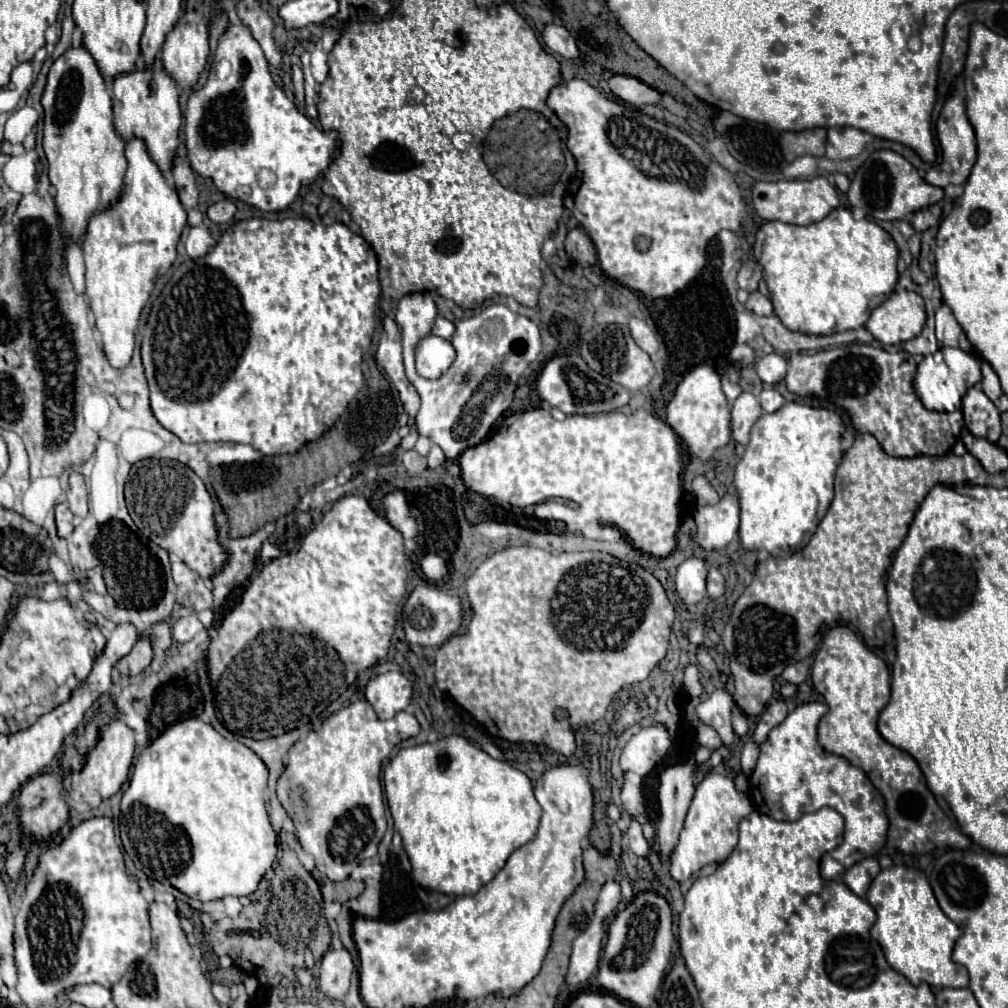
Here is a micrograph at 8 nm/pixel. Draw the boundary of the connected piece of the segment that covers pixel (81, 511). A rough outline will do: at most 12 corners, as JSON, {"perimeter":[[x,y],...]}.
{"perimeter":[[70,472],[68,506],[88,514],[88,490],[80,472]]}

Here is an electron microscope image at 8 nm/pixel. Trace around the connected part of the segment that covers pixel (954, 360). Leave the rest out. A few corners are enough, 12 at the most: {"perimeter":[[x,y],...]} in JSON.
{"perimeter":[[942,346],[918,362],[916,394],[928,410],[960,410],[982,380],[980,360]]}

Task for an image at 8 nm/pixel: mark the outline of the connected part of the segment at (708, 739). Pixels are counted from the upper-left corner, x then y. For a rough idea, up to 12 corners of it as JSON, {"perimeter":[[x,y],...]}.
{"perimeter":[[698,726],[698,744],[706,748],[722,746],[716,730]]}

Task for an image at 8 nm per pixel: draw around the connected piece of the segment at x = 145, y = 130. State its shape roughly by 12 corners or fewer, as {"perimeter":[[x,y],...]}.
{"perimeter":[[156,58],[116,74],[116,132],[142,138],[170,172],[180,144],[178,86]]}

